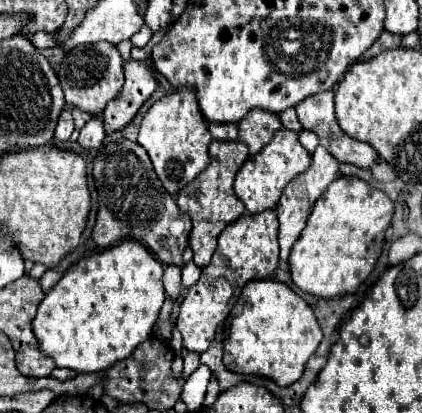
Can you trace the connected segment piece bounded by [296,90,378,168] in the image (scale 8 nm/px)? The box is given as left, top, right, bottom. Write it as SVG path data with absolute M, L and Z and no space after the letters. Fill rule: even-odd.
M328 90L328 92L320 92L320 94L314 94L314 96L304 98L296 106L296 114L298 114L298 120L300 120L302 128L312 130L318 136L320 144L338 162L348 162L348 164L354 164L354 166L360 166L360 168L370 168L378 160L378 154L376 154L376 150L372 146L368 146L366 142L358 142L354 138L348 138L348 134L342 132L342 128L338 126L338 122L334 118L334 92Z

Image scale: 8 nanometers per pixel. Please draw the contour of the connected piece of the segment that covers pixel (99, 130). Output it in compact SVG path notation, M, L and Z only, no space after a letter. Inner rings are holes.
M92 118L90 122L86 122L86 126L80 130L80 138L78 144L82 148L98 148L104 140L106 132L104 132L104 122L100 118Z

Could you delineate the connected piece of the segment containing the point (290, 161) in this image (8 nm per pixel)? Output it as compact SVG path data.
M280 128L272 136L272 140L256 156L252 156L250 162L242 164L242 168L238 170L236 180L234 180L234 192L244 202L248 214L258 214L262 210L274 208L278 204L286 184L294 176L304 172L310 166L310 162L312 162L312 158L306 152L306 148L298 142L298 134L294 130Z

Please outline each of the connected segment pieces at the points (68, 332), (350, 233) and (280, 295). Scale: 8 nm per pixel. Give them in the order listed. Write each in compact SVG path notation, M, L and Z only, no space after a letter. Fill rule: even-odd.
M124 240L112 248L94 252L88 258L72 264L56 286L44 296L32 322L32 332L38 340L40 352L50 356L56 366L70 368L76 372L102 372L112 364L128 358L132 350L142 344L158 318L158 312L166 300L162 286L162 264L160 260L140 242Z
M340 176L314 204L306 228L290 250L290 274L294 284L320 298L352 294L372 272L384 242L384 232L394 214L392 200L368 182Z
M252 280L244 286L238 302L234 304L230 312L230 328L228 328L228 338L224 342L224 366L230 372L238 374L260 374L270 380L274 380L278 386L290 386L294 384L308 362L308 358L316 352L320 340L322 340L322 330L318 326L318 320L312 312L312 308L296 294L292 292L286 284L278 280Z

